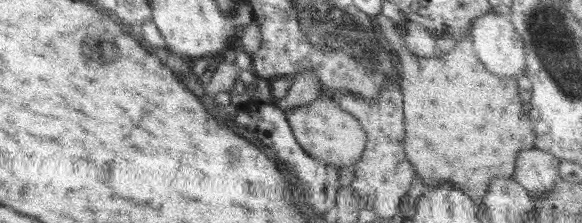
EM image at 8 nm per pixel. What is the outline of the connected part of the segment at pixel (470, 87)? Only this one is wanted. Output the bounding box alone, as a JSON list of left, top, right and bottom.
[396,34,537,202]

